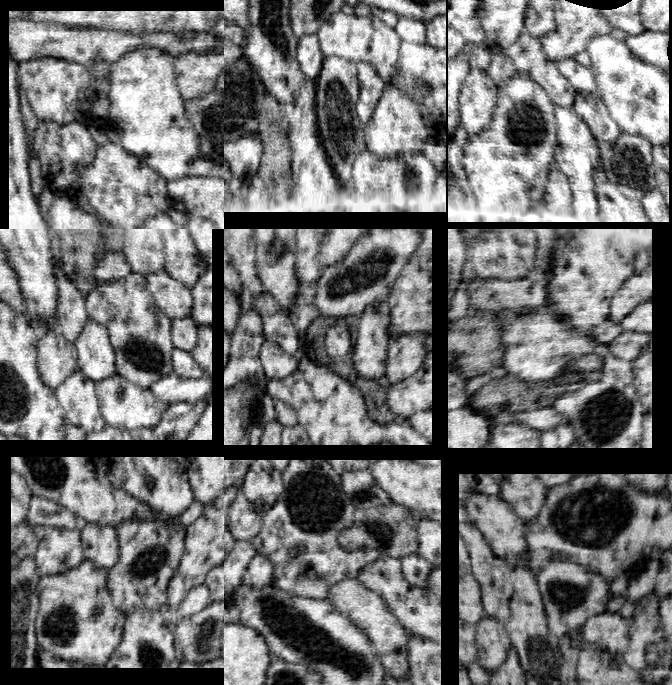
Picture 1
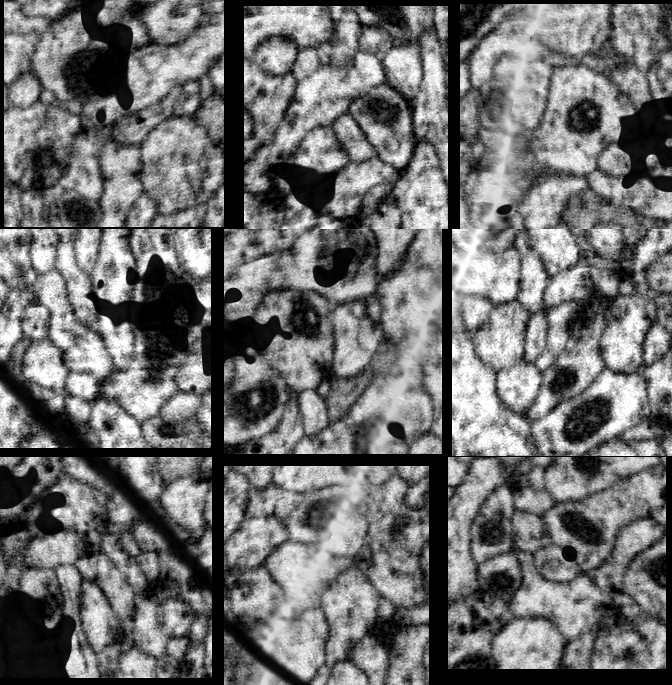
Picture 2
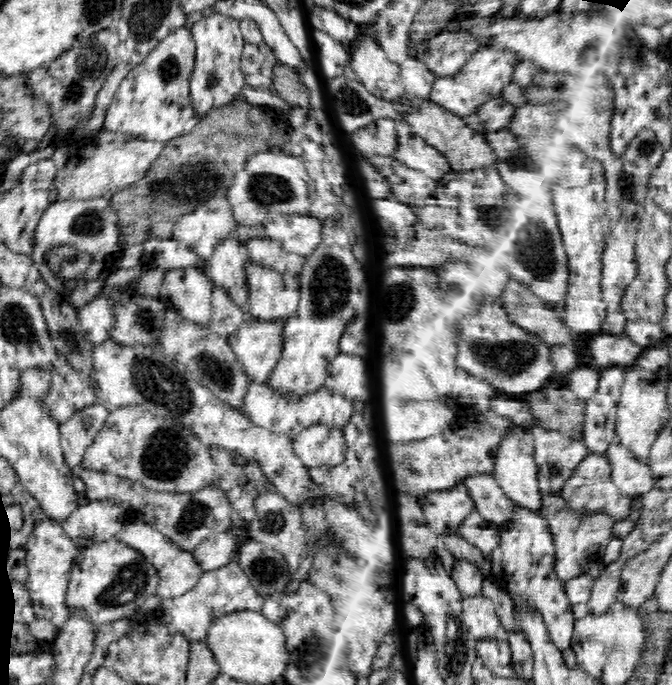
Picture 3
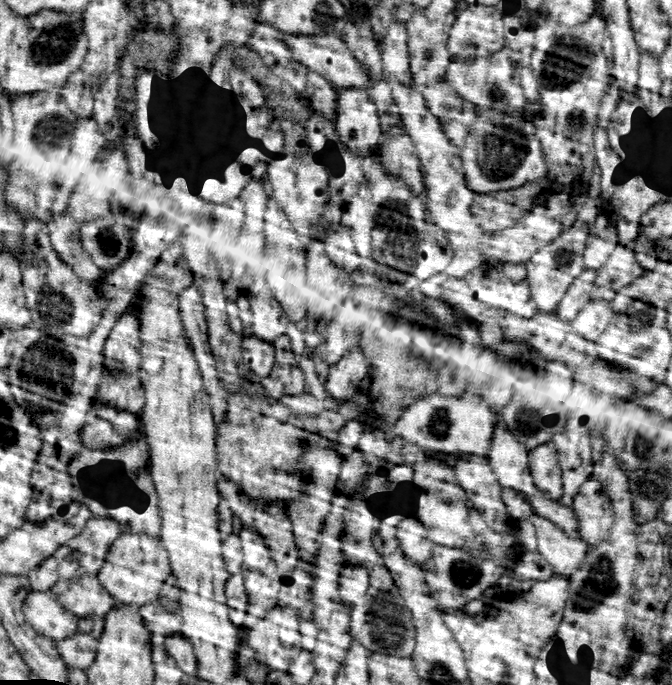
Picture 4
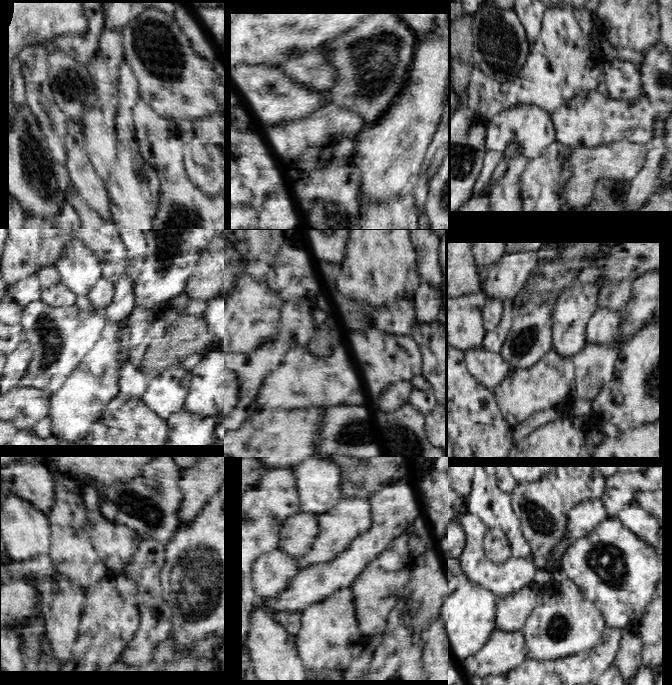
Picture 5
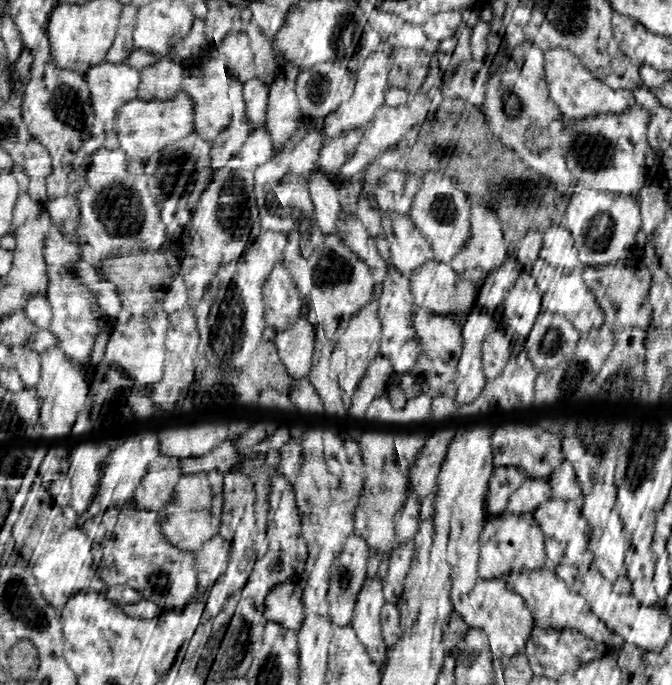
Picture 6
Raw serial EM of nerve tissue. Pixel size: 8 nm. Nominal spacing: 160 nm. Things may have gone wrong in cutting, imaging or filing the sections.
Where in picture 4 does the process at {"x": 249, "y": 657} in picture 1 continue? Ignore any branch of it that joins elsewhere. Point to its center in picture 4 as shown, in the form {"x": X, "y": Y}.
{"x": 137, "y": 565}

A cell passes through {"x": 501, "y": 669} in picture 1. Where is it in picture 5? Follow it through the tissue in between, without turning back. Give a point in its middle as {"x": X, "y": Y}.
{"x": 273, "y": 658}

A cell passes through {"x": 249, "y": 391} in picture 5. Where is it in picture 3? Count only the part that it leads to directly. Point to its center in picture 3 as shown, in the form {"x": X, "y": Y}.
{"x": 469, "y": 397}

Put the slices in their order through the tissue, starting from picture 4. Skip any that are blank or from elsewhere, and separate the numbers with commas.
4, 6, 3, 2, 5, 1

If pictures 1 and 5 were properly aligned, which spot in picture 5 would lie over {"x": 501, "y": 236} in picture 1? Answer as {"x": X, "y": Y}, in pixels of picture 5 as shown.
{"x": 214, "y": 166}

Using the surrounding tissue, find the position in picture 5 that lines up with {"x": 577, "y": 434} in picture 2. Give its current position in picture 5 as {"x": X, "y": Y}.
{"x": 522, "y": 403}

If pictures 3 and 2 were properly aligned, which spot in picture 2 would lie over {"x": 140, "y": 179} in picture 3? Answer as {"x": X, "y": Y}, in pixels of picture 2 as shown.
{"x": 614, "y": 204}

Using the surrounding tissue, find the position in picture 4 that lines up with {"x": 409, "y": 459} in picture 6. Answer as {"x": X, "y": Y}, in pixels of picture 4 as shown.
{"x": 235, "y": 414}

